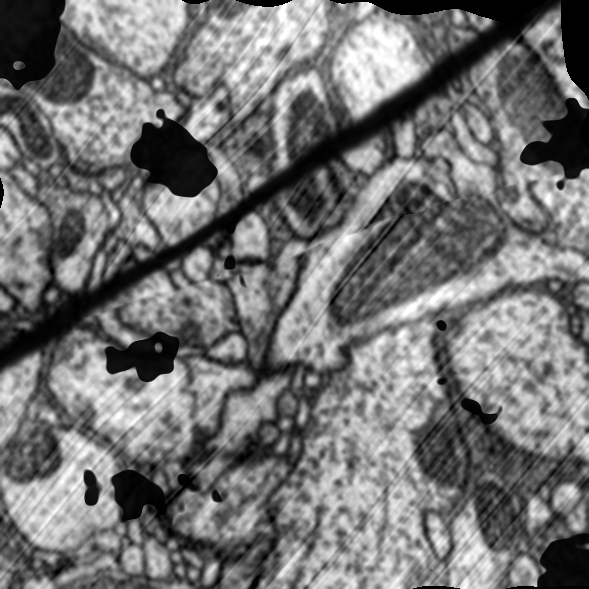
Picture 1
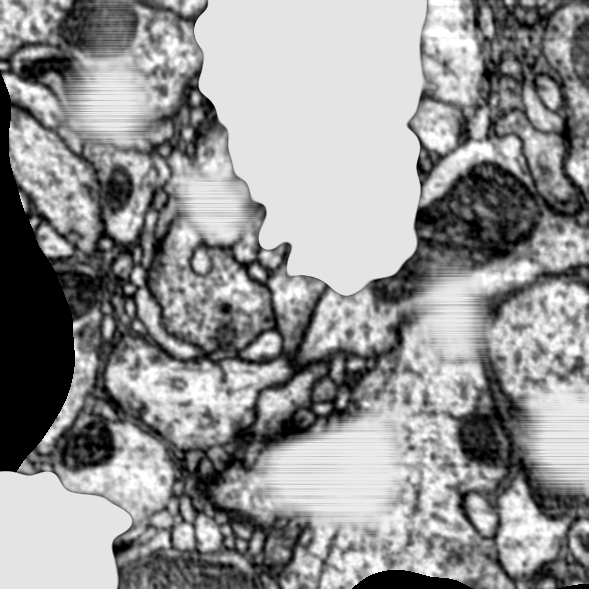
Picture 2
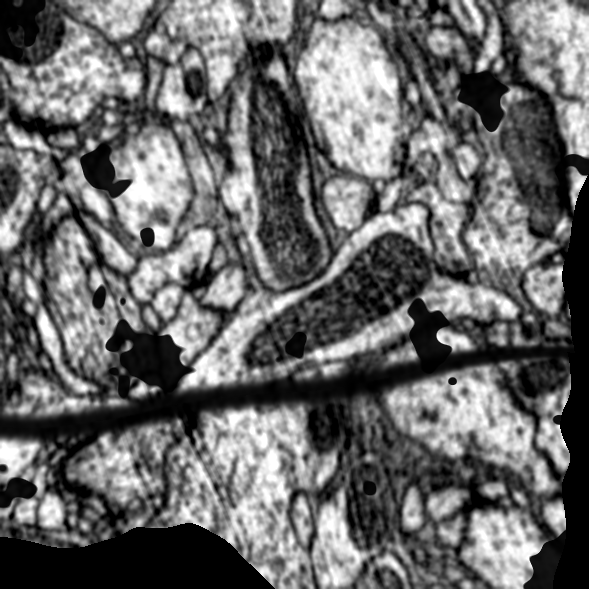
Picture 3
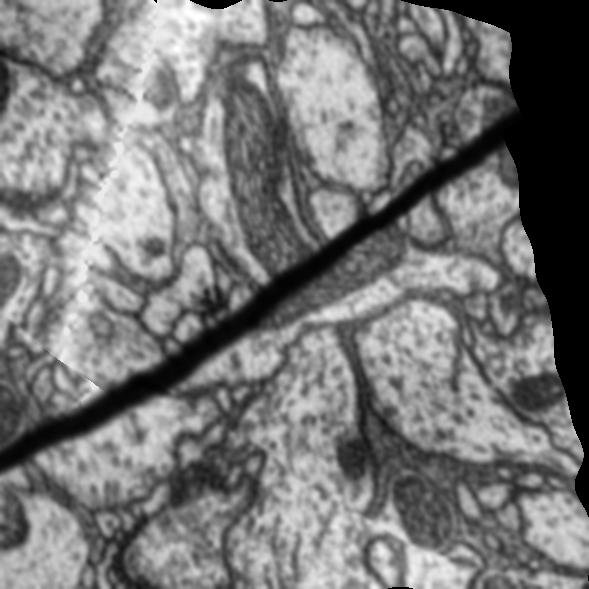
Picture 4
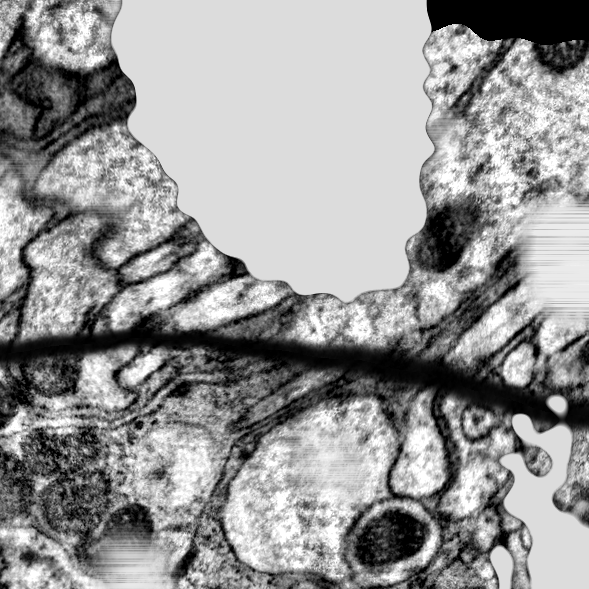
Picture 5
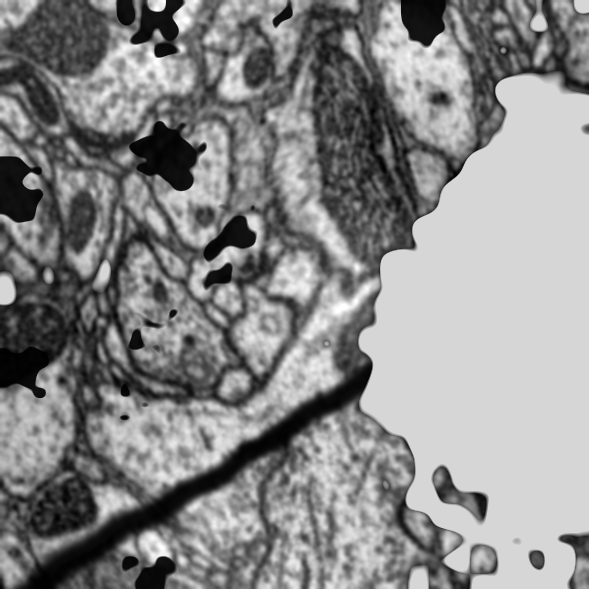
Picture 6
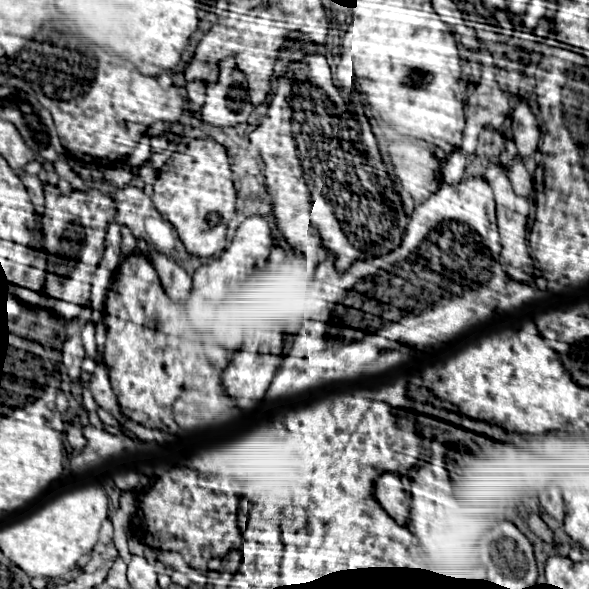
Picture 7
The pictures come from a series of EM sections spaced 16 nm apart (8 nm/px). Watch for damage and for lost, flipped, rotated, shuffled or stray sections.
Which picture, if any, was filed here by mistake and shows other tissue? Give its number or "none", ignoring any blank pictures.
5

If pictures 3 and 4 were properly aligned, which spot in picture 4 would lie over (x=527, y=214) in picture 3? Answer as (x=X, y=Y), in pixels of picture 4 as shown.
(x=496, y=160)

